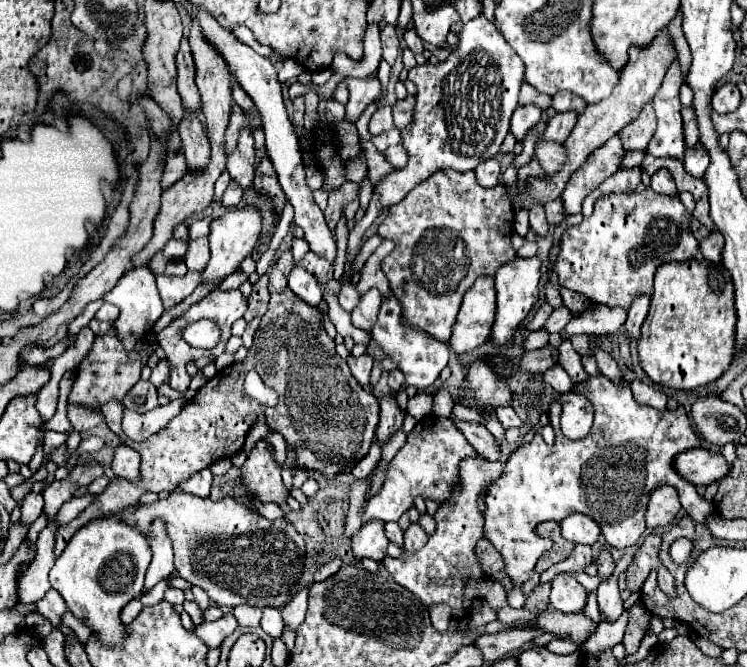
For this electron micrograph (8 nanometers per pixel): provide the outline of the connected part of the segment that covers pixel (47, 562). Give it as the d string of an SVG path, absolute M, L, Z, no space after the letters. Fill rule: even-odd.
M45 527L35 543L35 558L27 567L25 575L19 577L19 601L21 603L33 603L39 601L49 589L49 571L55 563L53 557L53 545L55 545L55 533L51 527Z

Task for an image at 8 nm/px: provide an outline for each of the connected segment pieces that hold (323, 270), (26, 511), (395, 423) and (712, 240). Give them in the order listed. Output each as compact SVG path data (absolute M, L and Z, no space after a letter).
M309 251L297 265L299 265L299 267L305 267L305 269L311 271L313 275L317 275L317 281L319 281L321 285L325 285L325 283L329 283L329 281L333 279L333 265L331 265L327 259L315 255L313 251Z
M29 493L25 495L25 501L21 505L21 523L29 525L33 523L43 511L43 497L39 493Z
M385 395L379 401L379 409L381 409L381 419L379 419L379 427L377 427L377 439L383 445L385 439L389 439L389 435L393 435L393 431L401 429L405 411L397 405L393 395Z
M713 229L713 231L699 243L699 251L701 251L701 255L703 255L707 261L719 263L719 261L721 261L721 243L725 243L725 241L721 239L721 233Z

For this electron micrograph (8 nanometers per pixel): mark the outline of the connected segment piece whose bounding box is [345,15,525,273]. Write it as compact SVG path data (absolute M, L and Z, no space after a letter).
M479 15L463 25L461 41L449 59L437 65L417 65L409 71L409 79L417 85L411 127L401 131L401 145L409 159L405 167L395 167L393 173L385 175L373 187L365 217L349 233L349 263L345 265L345 273L349 273L351 261L361 247L363 233L385 207L399 203L415 185L439 169L473 171L479 163L495 157L509 131L509 119L517 109L523 69L519 55L501 39L495 25Z

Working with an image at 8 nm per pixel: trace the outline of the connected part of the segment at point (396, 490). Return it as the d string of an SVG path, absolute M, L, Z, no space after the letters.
M425 415L413 431L407 435L405 447L389 463L383 487L365 507L363 523L381 519L381 521L399 521L399 517L415 505L415 497L433 499L435 503L447 503L451 493L461 487L459 463L467 457L475 457L477 451L467 443L467 439L449 423L449 419L437 415Z

